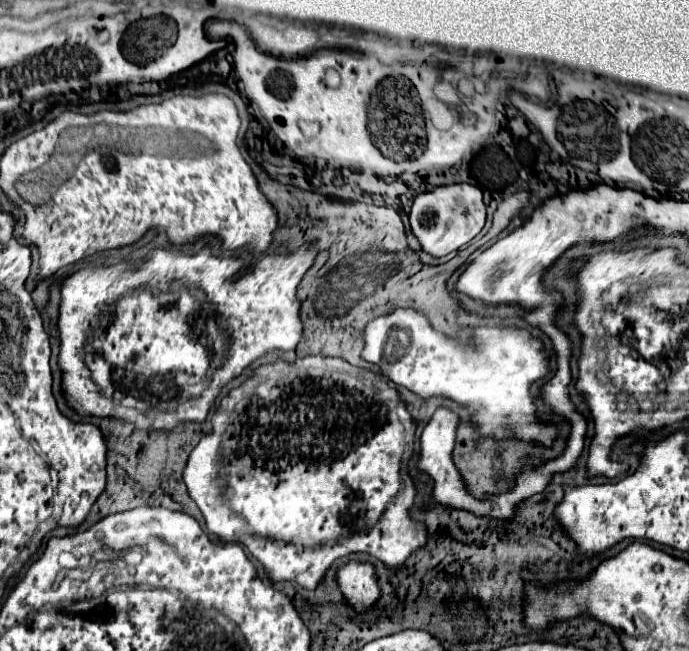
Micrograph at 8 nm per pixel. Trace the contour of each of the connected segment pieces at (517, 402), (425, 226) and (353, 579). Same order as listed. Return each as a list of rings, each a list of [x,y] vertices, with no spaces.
[[[396,309],[368,323],[362,357],[380,365],[390,381],[418,393],[422,399],[450,397],[466,405],[484,433],[504,437],[504,427],[510,425],[510,435],[550,445],[556,431],[534,419],[534,403],[528,393],[530,383],[546,373],[546,363],[540,355],[542,343],[530,339],[526,331],[516,331],[512,327],[478,327],[466,329],[464,333],[476,337],[476,351],[464,349],[434,331],[422,313],[414,309]]]
[[[468,183],[444,185],[434,191],[420,193],[414,199],[410,211],[410,227],[418,237],[422,249],[434,257],[444,257],[452,251],[458,251],[470,239],[474,239],[486,223],[486,207],[482,201],[482,191]]]
[[[348,561],[338,569],[338,585],[344,599],[357,615],[374,609],[381,596],[370,561]]]

